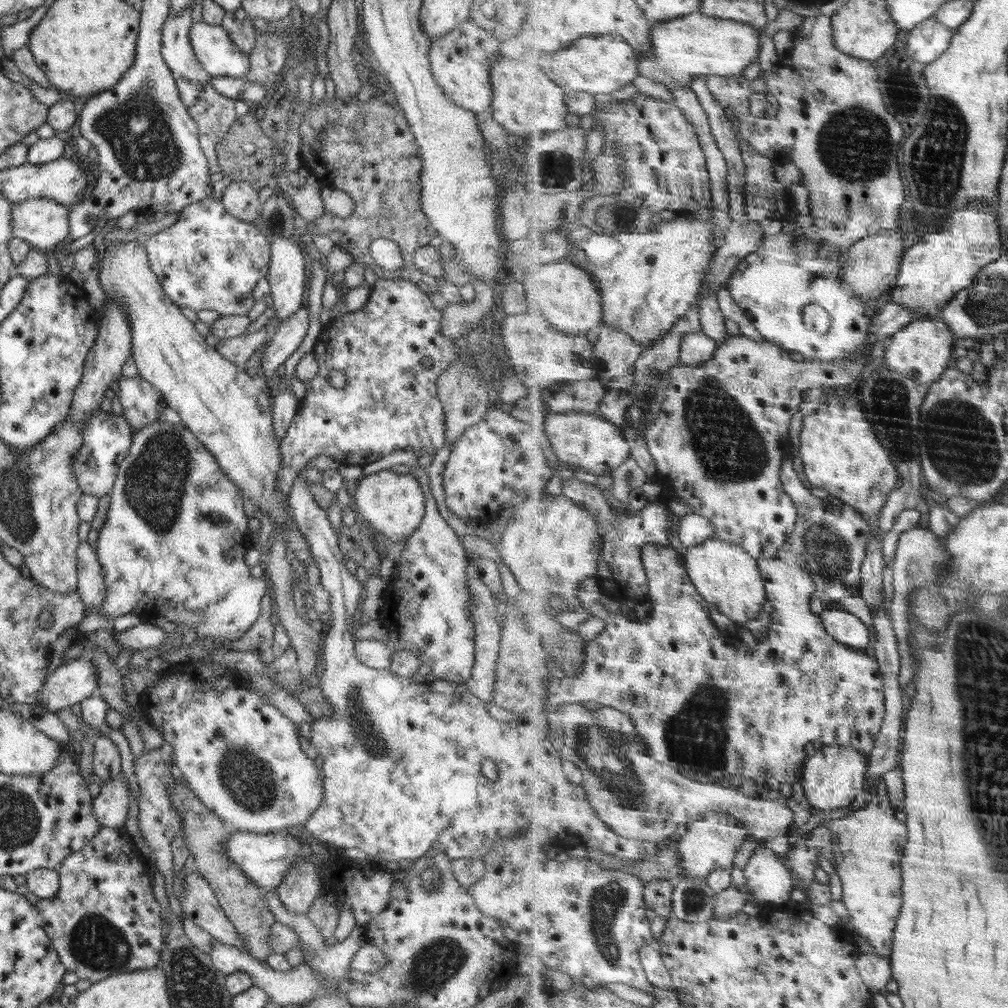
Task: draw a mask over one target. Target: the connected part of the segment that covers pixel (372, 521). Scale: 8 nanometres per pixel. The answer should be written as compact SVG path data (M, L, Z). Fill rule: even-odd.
M386 469L364 475L357 481L354 502L359 518L382 532L389 544L406 540L418 528L425 513L425 494L419 480Z

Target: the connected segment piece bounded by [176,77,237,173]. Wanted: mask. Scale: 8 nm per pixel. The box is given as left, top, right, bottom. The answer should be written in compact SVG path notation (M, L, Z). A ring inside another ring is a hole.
M178 77L176 84L179 90L179 96L182 104L186 107L188 114L196 121L200 148L208 159L210 172L221 172L220 163L218 163L218 155L216 155L216 144L220 140L224 140L224 136L228 134L228 128L234 124L237 119L236 110L234 109L235 101L219 94L210 84L203 84L200 81L191 81L184 77Z

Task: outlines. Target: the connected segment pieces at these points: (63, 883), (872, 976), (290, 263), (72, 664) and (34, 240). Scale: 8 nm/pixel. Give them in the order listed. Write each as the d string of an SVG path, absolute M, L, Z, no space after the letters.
M102 827L79 852L69 855L57 868L59 889L53 898L36 902L43 928L64 968L80 979L99 982L108 976L152 968L164 948L160 904L152 892L150 868L144 864L133 839L123 830Z
M877 951L861 954L858 965L864 982L866 982L874 994L880 992L882 988L886 988L894 979L893 960L882 956Z
M275 237L271 244L271 257L267 274L270 283L270 304L276 310L276 316L273 319L275 325L287 320L292 314L295 314L299 308L306 303L306 262L304 254L298 245L298 241L292 237Z
M80 657L63 662L52 674L48 674L38 702L48 712L80 704L97 693L96 668L89 659Z
M29 198L12 203L12 234L28 242L32 249L54 251L55 246L68 236L68 213L68 207L48 198Z

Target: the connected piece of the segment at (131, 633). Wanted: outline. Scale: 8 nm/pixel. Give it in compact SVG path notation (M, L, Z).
M139 623L128 630L114 633L116 644L122 650L137 651L143 648L160 648L166 640L166 632L154 624Z

